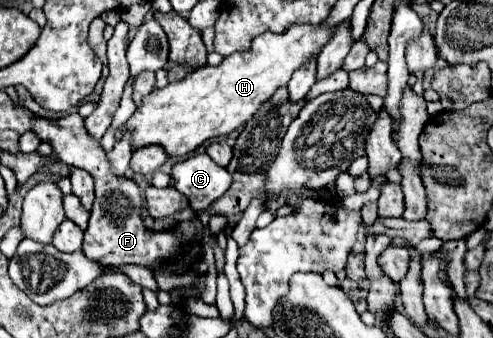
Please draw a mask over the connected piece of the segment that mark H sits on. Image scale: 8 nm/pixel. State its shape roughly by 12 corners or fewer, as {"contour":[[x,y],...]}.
{"contour":[[295,24],[153,90],[123,126],[171,158],[245,126],[339,26]]}

